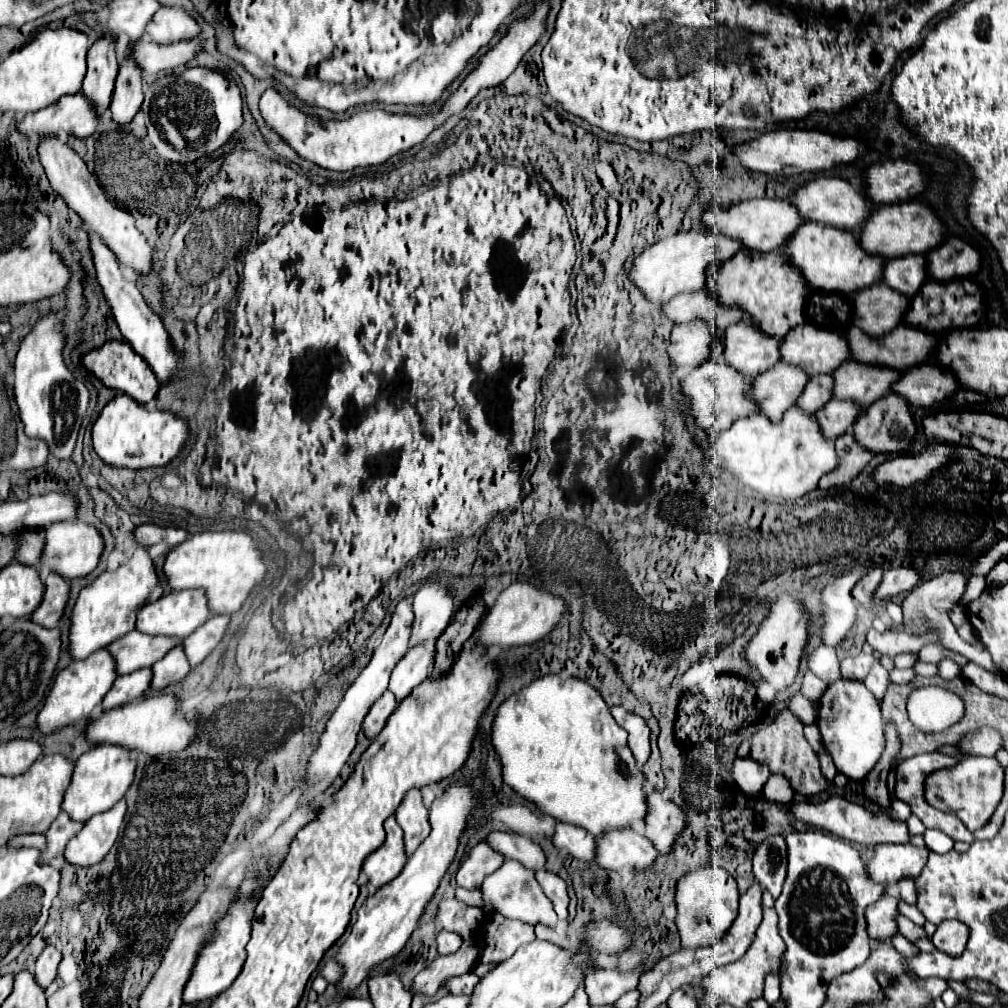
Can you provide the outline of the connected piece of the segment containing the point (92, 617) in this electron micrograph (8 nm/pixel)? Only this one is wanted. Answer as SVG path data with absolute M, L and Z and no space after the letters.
M139 546L131 560L117 568L115 572L103 572L97 580L93 580L89 586L85 586L77 602L71 610L71 628L69 628L69 654L73 660L83 660L95 650L105 648L113 640L125 636L135 628L137 612L149 604L155 602L163 594L161 582L155 574L153 560L147 556L147 548Z

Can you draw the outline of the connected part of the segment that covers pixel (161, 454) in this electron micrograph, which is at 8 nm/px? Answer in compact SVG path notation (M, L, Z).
M117 392L91 428L95 454L111 466L141 470L171 462L187 440L187 424L169 410L149 410L127 394Z

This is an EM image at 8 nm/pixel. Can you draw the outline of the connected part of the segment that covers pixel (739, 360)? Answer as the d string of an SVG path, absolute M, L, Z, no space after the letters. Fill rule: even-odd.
M749 316L723 332L725 362L749 376L757 376L779 362L779 344L779 338L761 334Z

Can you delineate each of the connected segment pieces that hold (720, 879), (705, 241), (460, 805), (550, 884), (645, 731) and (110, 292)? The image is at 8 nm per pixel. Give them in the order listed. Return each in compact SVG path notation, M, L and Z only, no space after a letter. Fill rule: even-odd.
M699 868L683 876L677 884L677 928L683 948L701 948L719 942L733 924L739 910L739 890L733 876L721 868Z
M697 228L689 232L677 232L647 250L643 250L629 270L629 280L643 292L643 296L653 304L667 304L673 296L681 292L699 292L705 288L705 270L709 264L721 264L731 258L741 244L721 234Z
M469 782L453 784L443 792L443 796L433 800L431 816L429 816L429 822L431 822L429 838L407 860L403 872L389 884L381 886L359 908L359 918L353 924L349 938L339 946L335 954L335 962L343 968L343 976L337 982L337 992L341 994L341 998L349 998L349 992L359 988L361 982L369 978L375 966L379 966L387 958L393 958L405 946L413 930L417 928L417 922L423 914L425 904L435 894L443 874L447 872L457 852L459 836L467 826L467 812L473 808L471 792L473 790Z
M545 868L537 870L537 880L541 882L541 888L543 888L545 896L553 902L553 908L555 908L559 920L565 920L567 918L567 904L569 904L565 880L559 878L557 874L545 870Z
M613 706L613 718L623 730L627 730L627 734L629 734L629 748L631 748L635 760L637 760L637 766L641 768L647 762L649 752L651 752L649 750L651 730L649 730L647 722L641 716L637 716L637 714L627 712L623 706Z
M89 234L89 248L91 248L91 254L93 254L93 264L95 264L95 276L97 276L97 284L101 286L107 302L111 304L113 308L113 316L119 324L119 330L121 334L125 336L125 340L131 344L131 348L143 356L149 366L153 368L153 372L157 374L157 378L161 382L169 382L169 376L173 376L173 372L177 370L179 362L181 362L181 356L179 352L171 346L169 342L169 336L159 320L159 316L155 316L151 312L151 308L147 306L145 298L141 296L137 284L129 282L123 278L121 270L119 270L119 264L117 264L117 256L101 242L101 238L97 234Z

